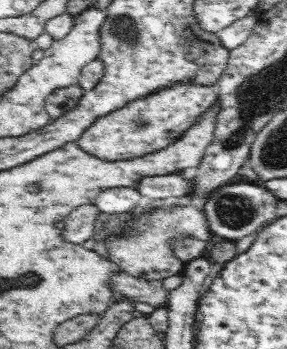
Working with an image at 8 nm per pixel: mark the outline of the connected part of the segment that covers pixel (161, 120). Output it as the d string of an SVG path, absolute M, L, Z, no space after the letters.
M175 84L174 87L162 88L146 98L128 102L120 110L98 118L80 138L77 145L88 154L106 162L116 162L140 158L164 150L166 146L182 138L182 134L202 118L218 100L215 86L198 86L198 84Z

